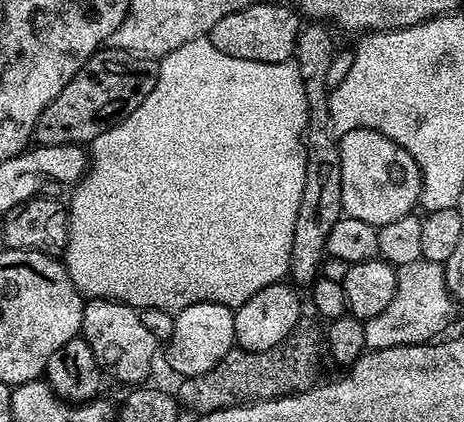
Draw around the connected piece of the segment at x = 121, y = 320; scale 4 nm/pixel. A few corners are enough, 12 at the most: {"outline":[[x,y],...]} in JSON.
{"outline":[[95,297],[80,336],[99,369],[141,386],[160,342],[139,310]]}

